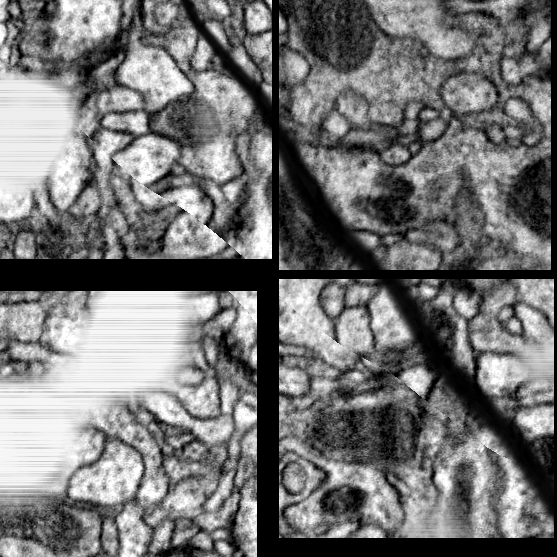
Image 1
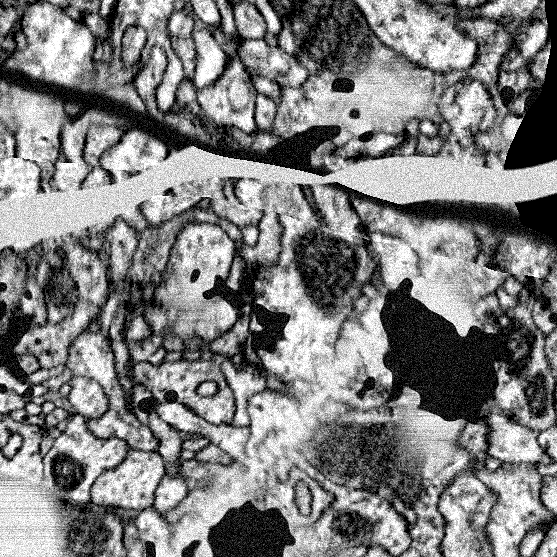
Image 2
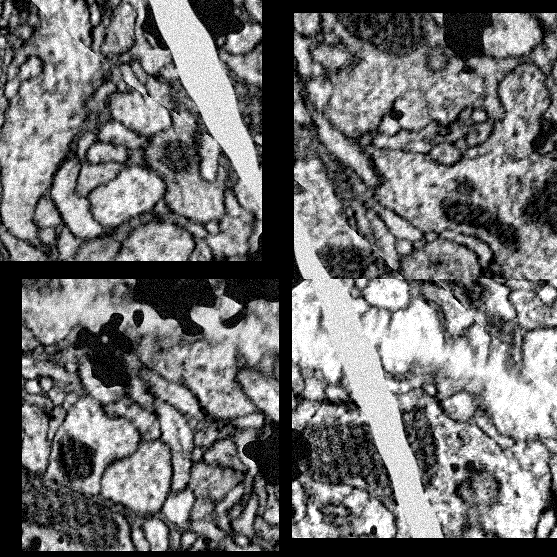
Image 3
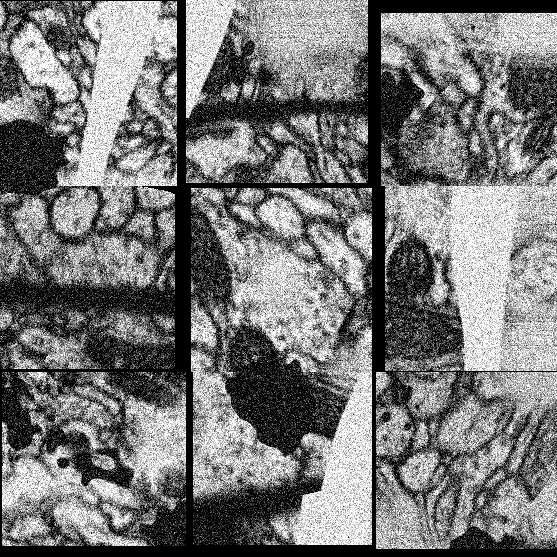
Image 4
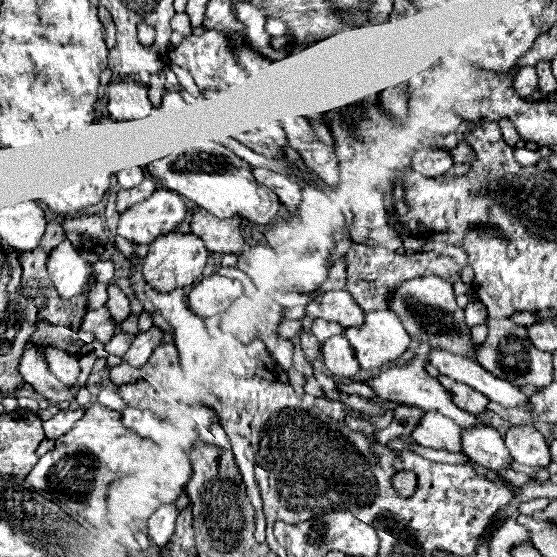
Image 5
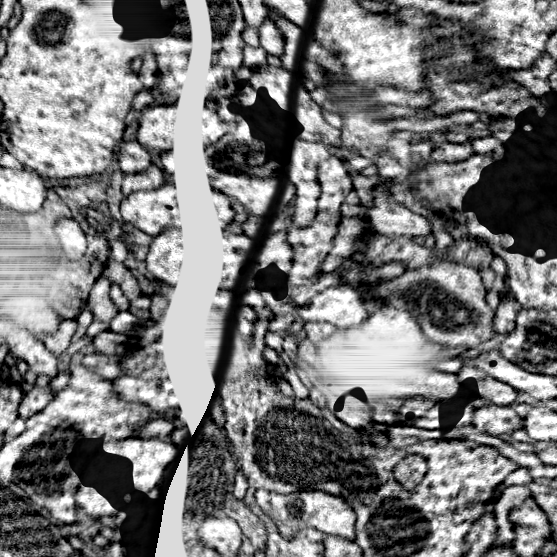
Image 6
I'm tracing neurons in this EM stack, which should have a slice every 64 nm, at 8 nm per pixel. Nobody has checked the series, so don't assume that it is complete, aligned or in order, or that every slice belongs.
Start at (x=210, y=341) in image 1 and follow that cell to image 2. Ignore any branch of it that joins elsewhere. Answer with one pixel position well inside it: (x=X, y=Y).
(x=249, y=382)

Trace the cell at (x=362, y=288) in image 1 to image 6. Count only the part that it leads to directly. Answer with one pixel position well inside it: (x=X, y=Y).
(x=316, y=333)

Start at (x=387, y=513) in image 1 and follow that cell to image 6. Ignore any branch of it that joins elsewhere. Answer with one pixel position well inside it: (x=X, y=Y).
(x=313, y=510)

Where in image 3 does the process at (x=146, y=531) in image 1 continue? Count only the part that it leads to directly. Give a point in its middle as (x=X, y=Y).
(x=158, y=534)

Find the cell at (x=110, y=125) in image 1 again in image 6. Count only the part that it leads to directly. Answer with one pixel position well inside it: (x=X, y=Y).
(x=134, y=157)

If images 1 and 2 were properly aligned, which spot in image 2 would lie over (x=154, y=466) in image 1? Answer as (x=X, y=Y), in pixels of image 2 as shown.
(x=173, y=466)

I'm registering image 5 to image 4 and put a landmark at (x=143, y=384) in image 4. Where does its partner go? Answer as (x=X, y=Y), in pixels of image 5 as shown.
(x=489, y=225)

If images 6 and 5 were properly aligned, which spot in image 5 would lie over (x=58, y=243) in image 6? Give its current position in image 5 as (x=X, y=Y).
(x=53, y=278)

